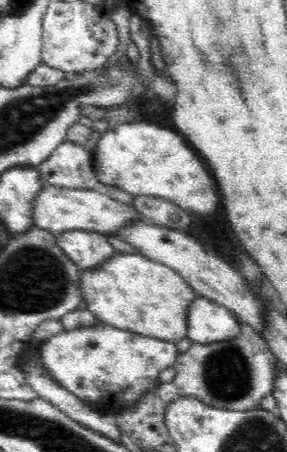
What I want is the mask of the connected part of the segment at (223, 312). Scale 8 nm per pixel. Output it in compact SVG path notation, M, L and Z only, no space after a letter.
M198 295L187 308L187 336L192 342L209 344L239 336L239 320L228 308Z

